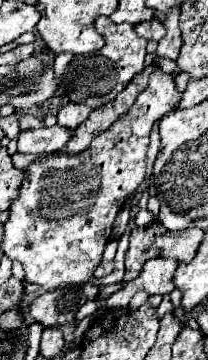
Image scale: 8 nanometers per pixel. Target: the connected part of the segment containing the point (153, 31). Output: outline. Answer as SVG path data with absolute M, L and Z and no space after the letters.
M151 20L151 22L141 22L135 26L135 32L145 38L145 40L161 40L165 36L165 26L159 20Z

